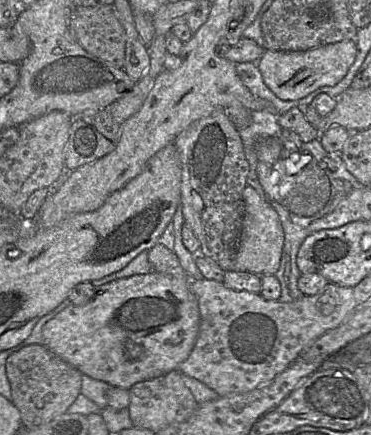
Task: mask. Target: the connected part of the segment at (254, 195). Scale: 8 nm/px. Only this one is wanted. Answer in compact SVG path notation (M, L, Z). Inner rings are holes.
M239 130L242 136L244 151L250 165L247 185L243 190L245 215L243 218L237 252L235 255L234 270L250 272L259 276L274 275L280 266L284 245L284 230L279 215L267 199L257 175L257 156L254 150L252 132Z

